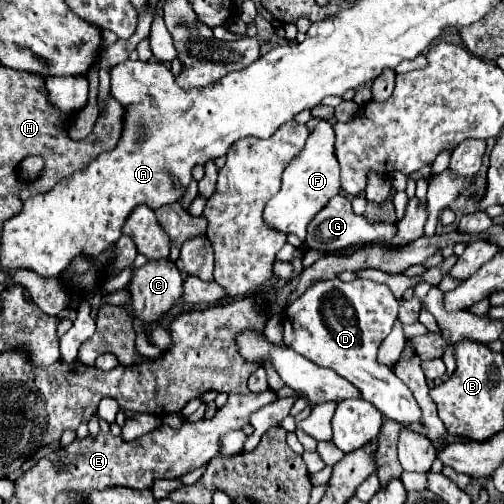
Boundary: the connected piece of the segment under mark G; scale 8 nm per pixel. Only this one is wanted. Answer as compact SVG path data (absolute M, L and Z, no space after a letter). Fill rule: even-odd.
M336 195L330 199L330 203L326 203L326 207L308 225L306 245L310 249L318 249L318 251L338 251L338 249L344 249L350 245L362 245L368 241L388 243L396 237L397 231L397 226L393 223L370 223L364 215L356 215L352 211L350 199L346 195Z

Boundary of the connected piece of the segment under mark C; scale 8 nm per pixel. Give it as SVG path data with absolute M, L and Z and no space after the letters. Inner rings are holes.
M170 257L154 259L134 269L128 283L134 315L144 323L156 321L180 299L182 283L184 277Z

